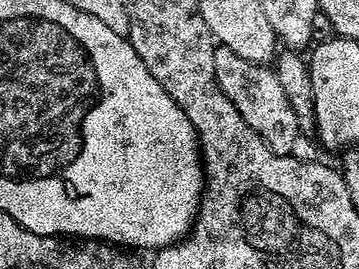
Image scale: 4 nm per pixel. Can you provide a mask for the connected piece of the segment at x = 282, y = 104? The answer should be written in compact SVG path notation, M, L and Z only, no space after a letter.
M215 46L215 81L219 81L219 89L227 93L227 101L239 109L239 117L263 137L263 141L272 151L280 155L290 154L295 141L301 138L301 126L295 117L295 109L291 101L287 101L287 93L283 93L283 85L279 85L279 77L272 66L264 63L252 63L239 53L231 53L231 49Z

